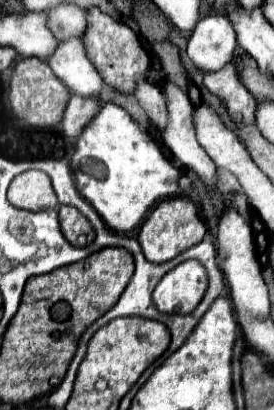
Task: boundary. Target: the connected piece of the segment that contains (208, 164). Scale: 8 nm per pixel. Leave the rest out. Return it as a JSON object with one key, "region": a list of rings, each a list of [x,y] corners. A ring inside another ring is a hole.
{"region":[[[163,83],[163,95],[165,95],[165,101],[167,101],[167,113],[169,113],[169,119],[167,119],[167,125],[163,129],[163,141],[165,145],[173,151],[173,155],[181,161],[181,165],[185,165],[187,169],[193,169],[201,181],[211,187],[215,185],[217,181],[217,171],[215,171],[215,165],[213,161],[209,159],[209,155],[205,153],[205,149],[197,143],[195,139],[195,129],[193,129],[193,123],[191,123],[191,113],[193,113],[193,105],[187,97],[185,91],[181,91],[175,83]]]}

